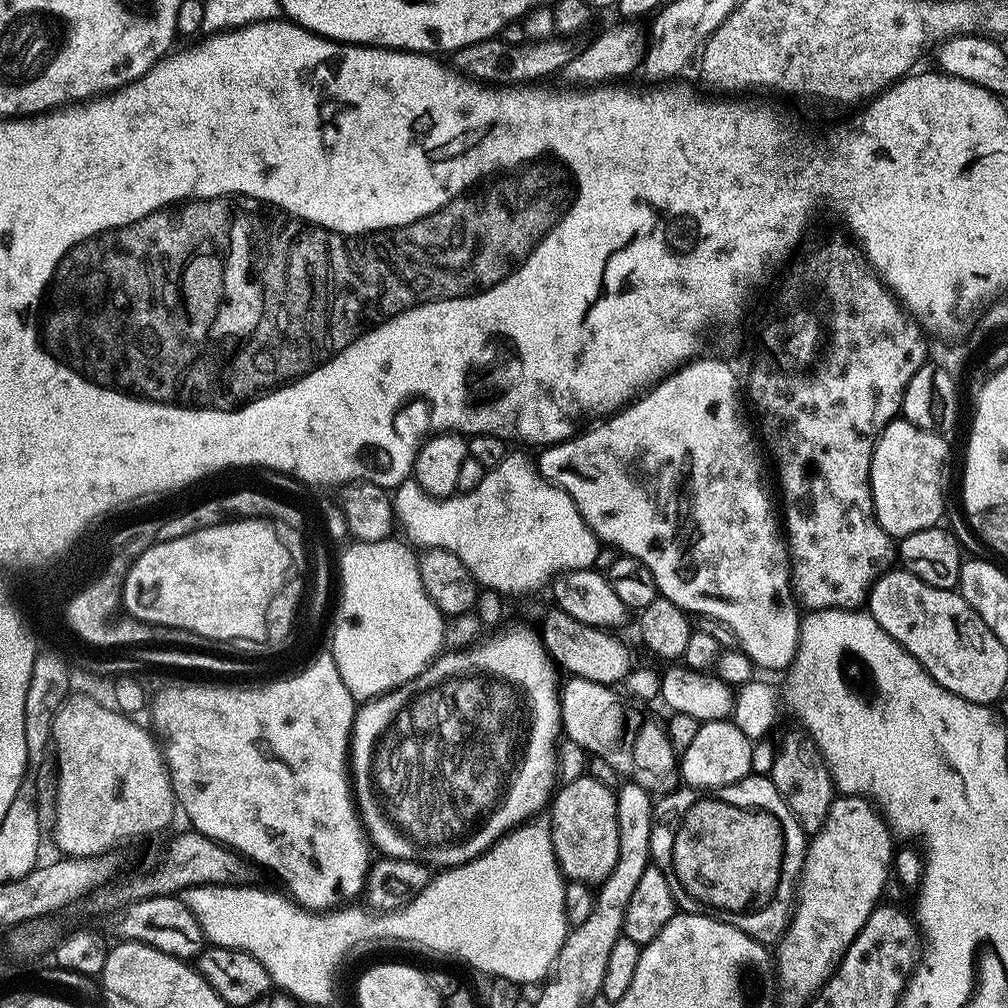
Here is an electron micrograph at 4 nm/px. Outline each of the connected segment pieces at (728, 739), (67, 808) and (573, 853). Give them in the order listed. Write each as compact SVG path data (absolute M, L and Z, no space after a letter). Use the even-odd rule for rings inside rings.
M731 719L706 720L701 723L690 750L678 760L678 776L687 787L697 790L723 790L750 775L753 741Z
M69 695L53 718L51 751L56 751L56 817L52 820L52 840L56 843L57 853L68 858L97 858L108 852L119 840L132 840L135 836L148 836L151 832L160 832L178 812L176 795L172 793L172 779L168 777L168 766L164 763L164 753L157 737L147 732L135 719L116 711L115 707L107 708L96 701L95 695Z
M582 774L561 785L560 793L558 788L550 800L552 845L556 862L560 864L560 871L568 880L599 885L618 862L616 793L602 781Z

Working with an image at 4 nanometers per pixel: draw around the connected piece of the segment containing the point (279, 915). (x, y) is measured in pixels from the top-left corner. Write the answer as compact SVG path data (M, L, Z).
M198 884L193 888L185 888L182 893L182 899L186 910L190 910L190 914L194 914L198 918L198 922L202 926L205 937L215 947L218 948L237 948L246 954L256 956L258 962L262 962L262 966L266 966L266 970L270 974L273 985L281 993L287 994L292 997L293 1001L304 1004L328 1004L332 1000L332 975L336 972L336 967L340 964L340 959L344 955L351 953L352 949L352 936L344 936L344 920L340 920L340 916L334 910L325 911L323 914L309 914L307 911L301 910L299 907L293 906L290 903L287 895L281 894L276 900L276 905L272 908L272 896L264 888L248 888L252 886L241 886L239 884Z

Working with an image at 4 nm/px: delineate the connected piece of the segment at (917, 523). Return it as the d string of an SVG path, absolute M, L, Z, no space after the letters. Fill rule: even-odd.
M897 418L880 431L876 438L876 449L872 452L870 482L872 483L872 505L876 520L890 538L909 536L918 530L935 528L945 515L944 463L948 460L948 444L938 432L927 432L906 419Z

